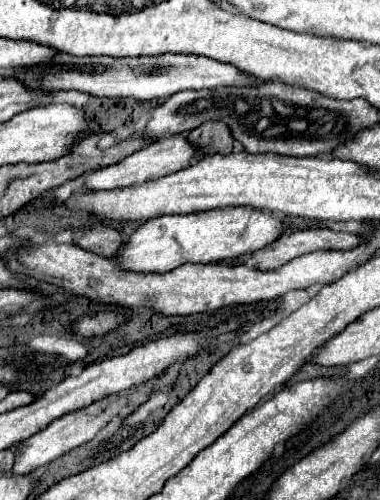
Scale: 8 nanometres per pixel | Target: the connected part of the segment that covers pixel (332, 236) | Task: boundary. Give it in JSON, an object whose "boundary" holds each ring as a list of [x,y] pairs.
{"boundary":[[[313,227],[303,231],[293,231],[281,235],[267,247],[253,251],[249,257],[255,261],[257,269],[277,269],[287,261],[319,251],[319,249],[353,249],[359,245],[359,237],[343,231],[333,231],[327,227]]]}

